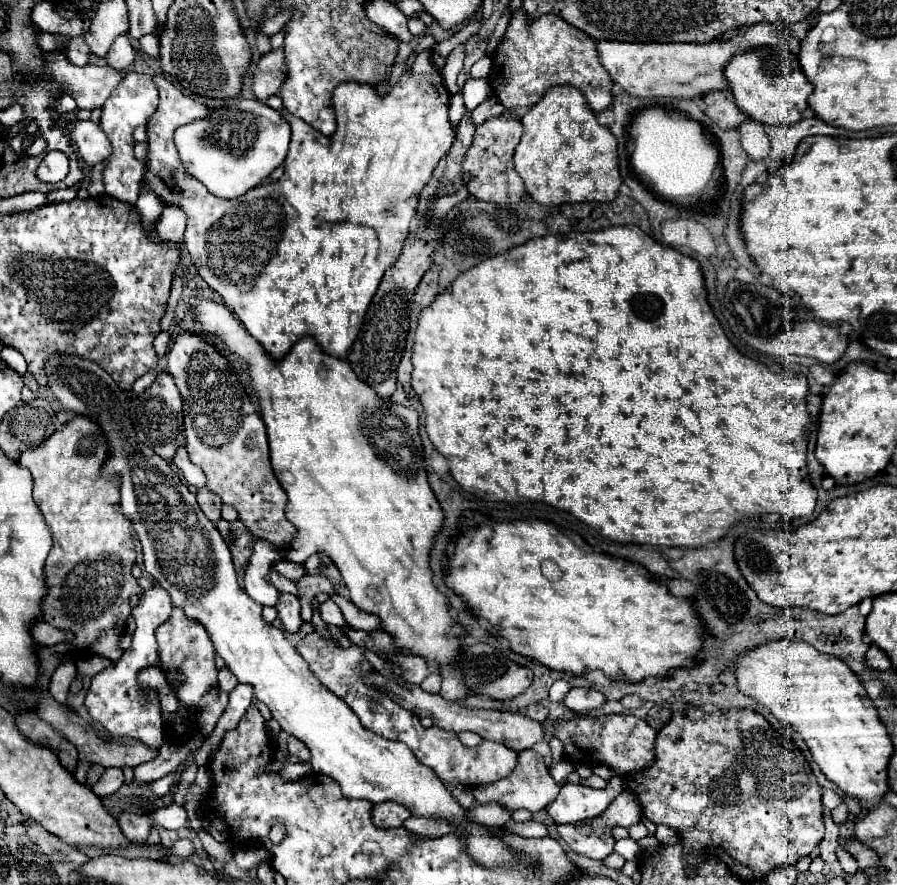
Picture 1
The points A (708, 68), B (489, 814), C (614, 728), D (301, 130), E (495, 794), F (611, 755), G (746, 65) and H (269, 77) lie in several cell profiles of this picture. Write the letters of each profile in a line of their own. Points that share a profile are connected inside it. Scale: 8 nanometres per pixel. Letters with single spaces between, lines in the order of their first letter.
A
B
C F
D
E
G
H

